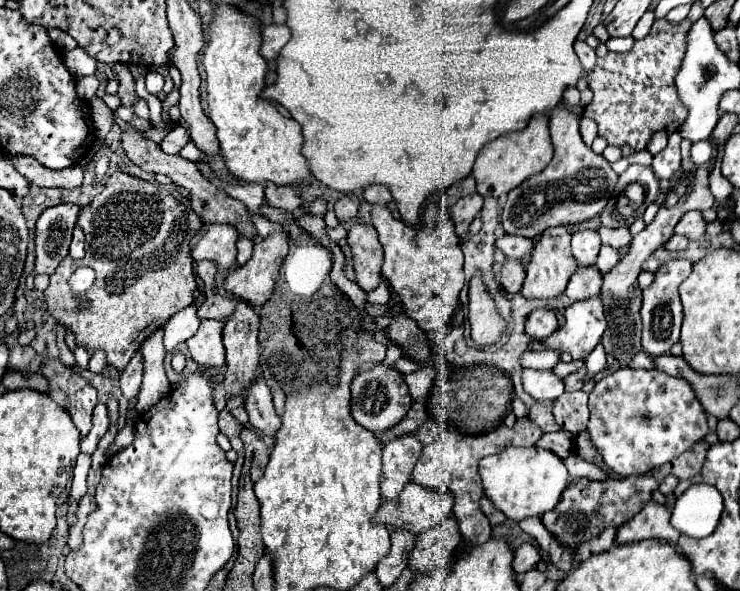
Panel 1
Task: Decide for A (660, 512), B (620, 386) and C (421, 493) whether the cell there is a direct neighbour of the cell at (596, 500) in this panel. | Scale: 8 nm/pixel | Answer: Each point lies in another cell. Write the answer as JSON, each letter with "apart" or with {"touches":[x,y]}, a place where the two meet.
{"A":{"touches":[635,514]},"B":{"touches":[666,463]},"C":"apart"}

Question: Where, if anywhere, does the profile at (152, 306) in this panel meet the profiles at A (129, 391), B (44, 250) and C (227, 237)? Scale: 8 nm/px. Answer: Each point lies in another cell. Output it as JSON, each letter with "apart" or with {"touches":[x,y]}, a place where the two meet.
{"A":{"touches":[129,360]},"B":{"touches":[58,266]},"C":{"touches":[190,247]}}

